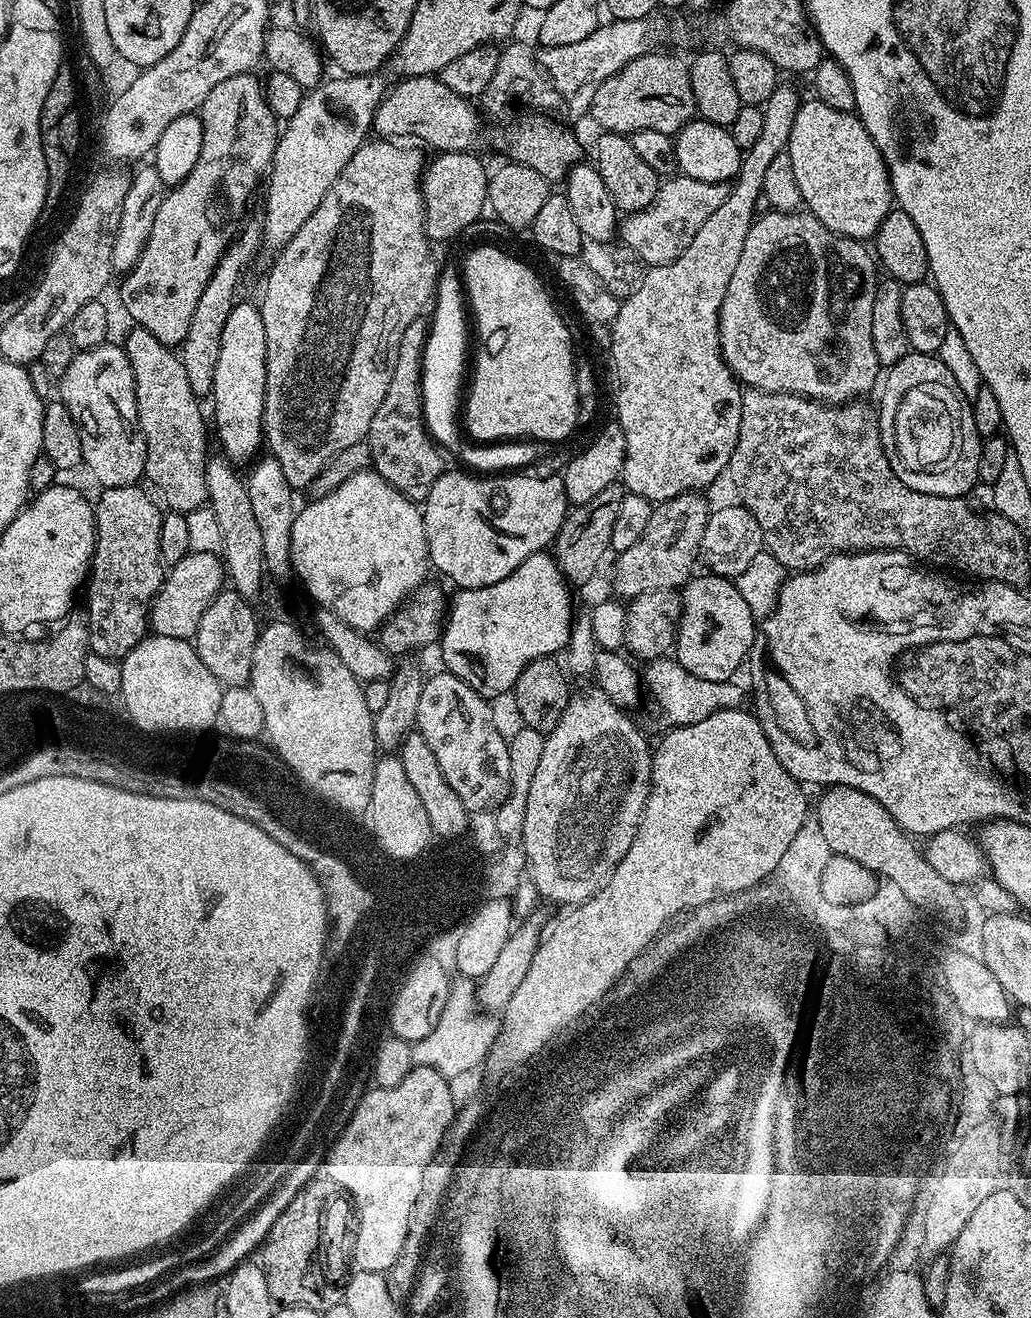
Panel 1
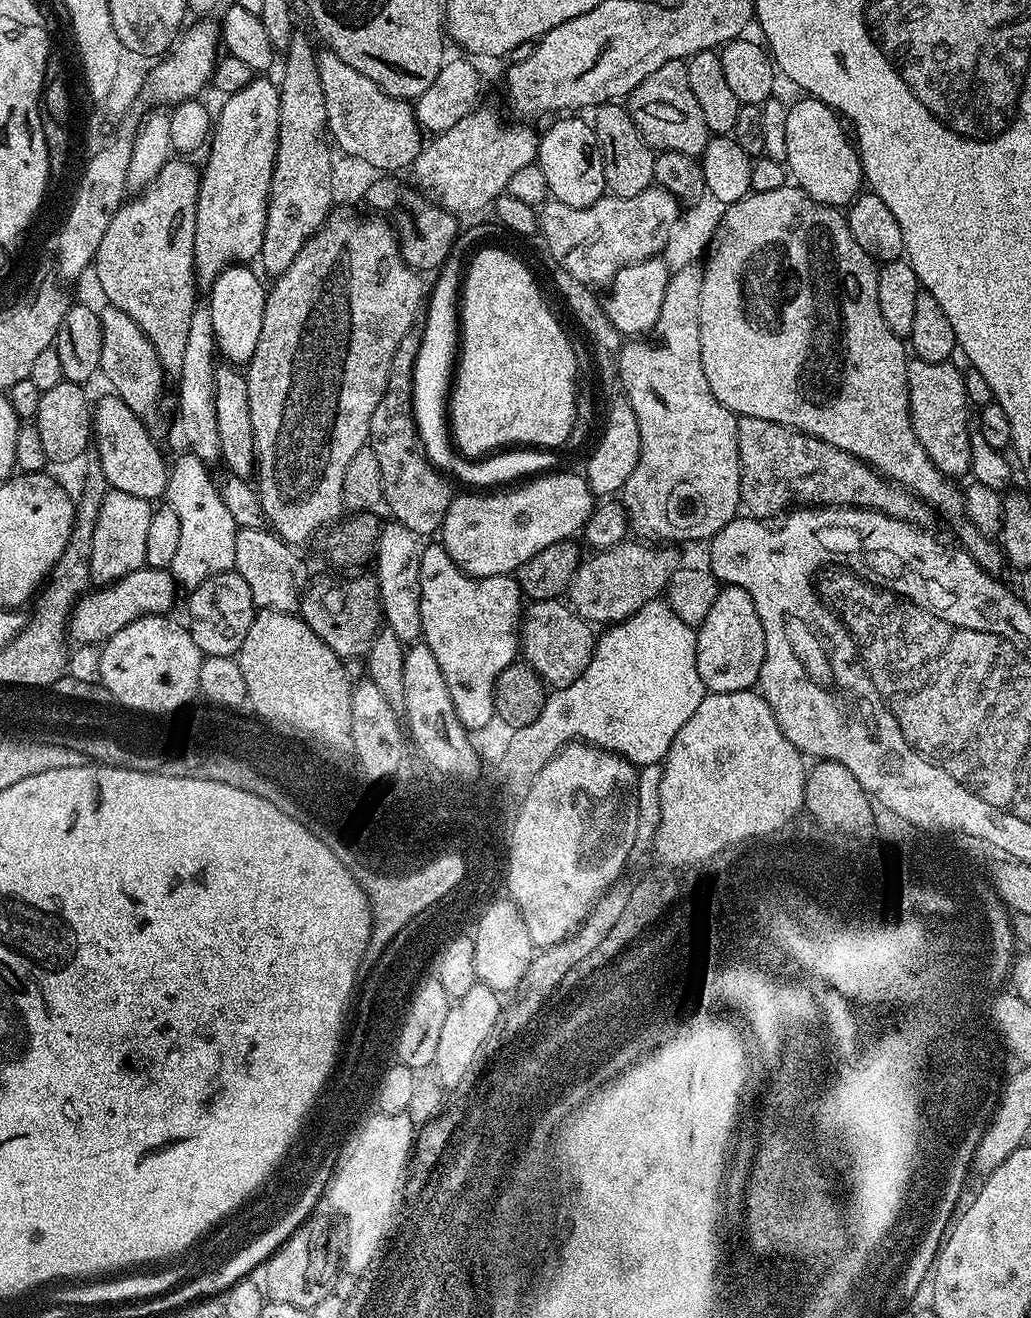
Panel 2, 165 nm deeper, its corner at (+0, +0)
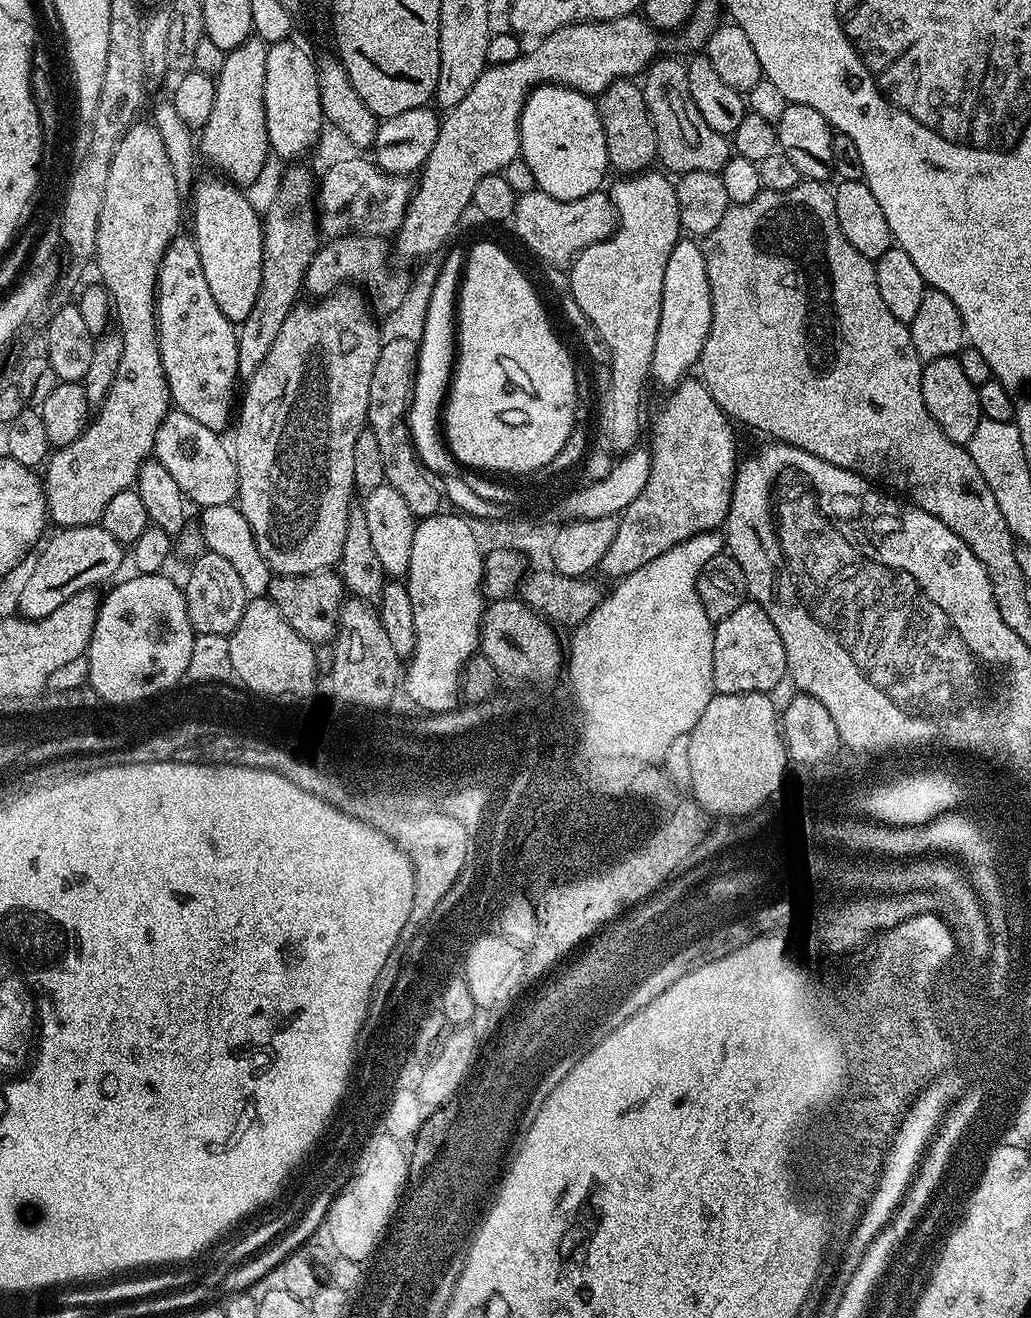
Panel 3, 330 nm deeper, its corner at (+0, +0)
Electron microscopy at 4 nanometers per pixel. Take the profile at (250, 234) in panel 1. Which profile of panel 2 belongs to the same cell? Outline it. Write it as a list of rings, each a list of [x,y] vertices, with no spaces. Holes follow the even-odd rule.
[[[253,78],[252,81],[224,100],[220,113],[214,116],[214,127],[207,145],[208,161],[202,164],[196,225],[194,226],[194,268],[199,287],[211,289],[225,270],[241,262],[252,262],[262,250],[262,238],[266,234],[266,210],[270,182],[274,174],[274,162],[278,150],[278,106],[280,89],[268,80]]]

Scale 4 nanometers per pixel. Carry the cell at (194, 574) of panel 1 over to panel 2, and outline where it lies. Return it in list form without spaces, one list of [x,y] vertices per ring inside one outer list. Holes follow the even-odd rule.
[[[147,566],[126,574],[121,580],[105,584],[79,597],[71,616],[68,617],[66,632],[77,645],[103,645],[122,626],[143,616],[162,616],[171,613],[176,600],[178,583],[169,569]]]

